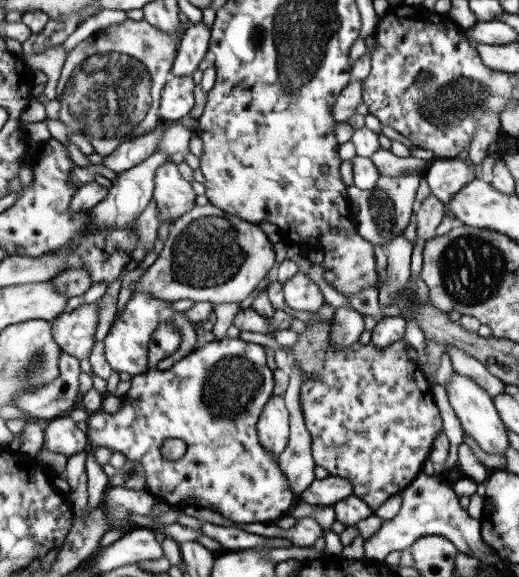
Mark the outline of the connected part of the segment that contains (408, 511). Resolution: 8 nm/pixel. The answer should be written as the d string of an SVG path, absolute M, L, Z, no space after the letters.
M421 471L399 494L399 512L393 518L381 521L381 528L363 541L365 559L382 561L388 553L409 549L413 542L427 535L439 535L447 539L457 551L465 555L475 552L481 546L478 519L472 519L467 515L467 511L461 509L459 498L444 476L426 475Z

